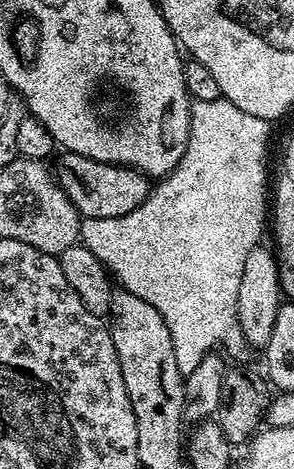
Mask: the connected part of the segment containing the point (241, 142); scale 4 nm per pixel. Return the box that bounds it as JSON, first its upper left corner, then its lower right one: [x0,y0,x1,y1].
[79,97,272,374]

